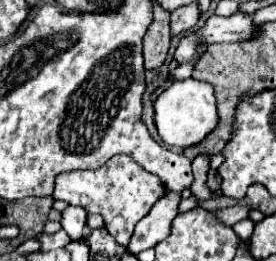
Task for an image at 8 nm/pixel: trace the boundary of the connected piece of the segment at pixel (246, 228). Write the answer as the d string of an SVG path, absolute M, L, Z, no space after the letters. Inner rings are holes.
M246 218L234 224L233 229L242 240L248 240L253 234L254 226L255 223Z

